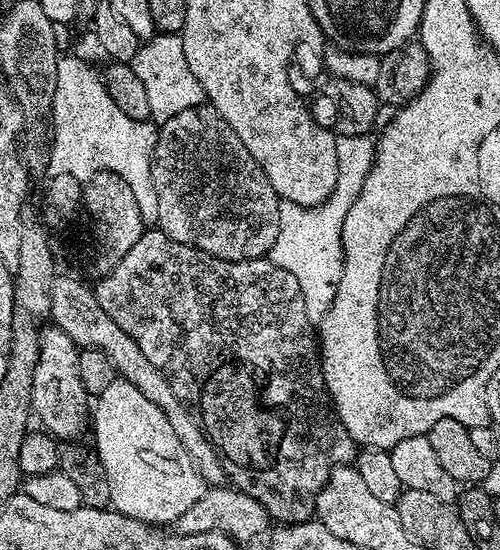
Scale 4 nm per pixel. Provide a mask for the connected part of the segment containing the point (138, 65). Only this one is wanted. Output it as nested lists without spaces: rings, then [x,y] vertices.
[[[156,33],[154,38],[144,41],[140,45],[137,56],[129,64],[141,84],[145,84],[145,92],[149,96],[149,112],[156,123],[161,124],[177,112],[185,112],[185,108],[204,105],[203,89],[189,69],[189,60],[185,60],[183,39],[179,34]]]

